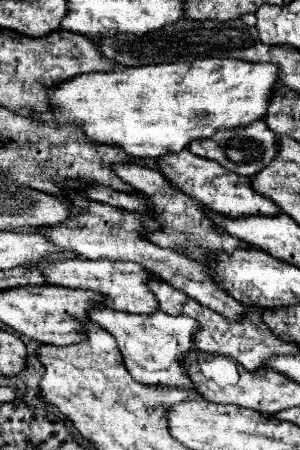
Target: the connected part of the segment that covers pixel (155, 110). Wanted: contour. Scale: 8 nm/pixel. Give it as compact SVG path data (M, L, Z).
M202 58L194 62L150 64L112 72L90 72L76 76L50 92L50 104L58 124L80 124L90 140L114 144L134 158L160 158L168 152L188 148L192 140L210 138L216 130L238 128L266 118L266 108L278 86L276 64L246 64L242 60Z

